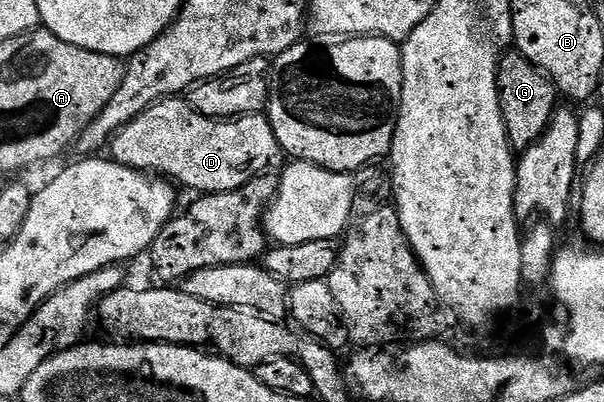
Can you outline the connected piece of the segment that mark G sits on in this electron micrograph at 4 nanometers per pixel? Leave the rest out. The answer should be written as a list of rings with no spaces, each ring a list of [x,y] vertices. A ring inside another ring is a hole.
[[[508,50],[499,59],[497,86],[507,141],[516,153],[521,154],[526,148],[532,148],[547,128],[557,107],[557,89],[541,69],[533,66],[533,62],[529,62],[529,58],[525,58],[517,50]]]

